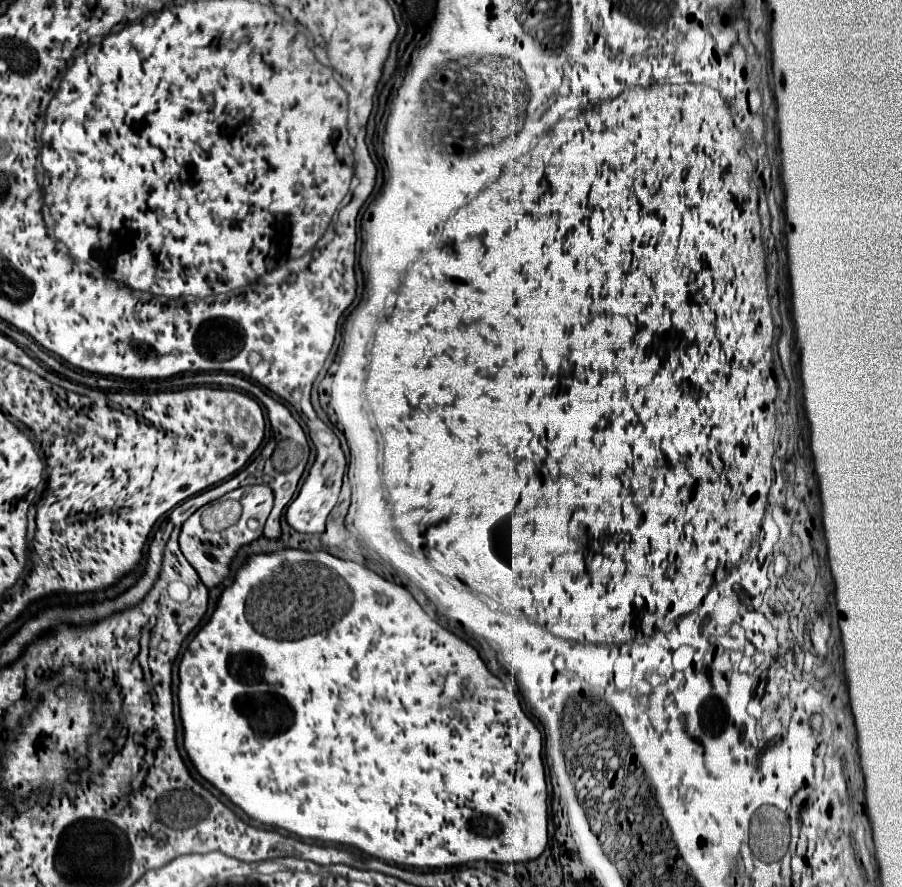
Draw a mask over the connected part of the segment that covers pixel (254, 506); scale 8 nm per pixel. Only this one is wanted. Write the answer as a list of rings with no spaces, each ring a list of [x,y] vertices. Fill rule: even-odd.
[[[246,485],[246,487],[238,487],[238,489],[230,491],[230,493],[226,495],[226,499],[236,499],[236,501],[240,501],[240,505],[242,505],[242,515],[240,515],[240,519],[238,519],[234,525],[230,525],[228,529],[224,529],[224,531],[220,531],[220,533],[208,533],[208,531],[200,525],[200,515],[202,515],[202,511],[206,509],[206,507],[202,507],[202,509],[198,509],[198,511],[184,523],[182,533],[180,533],[180,549],[182,549],[182,553],[184,553],[184,557],[188,559],[188,563],[196,569],[196,573],[200,575],[202,583],[204,583],[208,589],[214,587],[214,585],[218,585],[218,583],[226,577],[228,567],[230,567],[230,561],[232,561],[232,557],[236,555],[238,547],[242,547],[242,545],[246,545],[246,543],[250,543],[250,541],[262,537],[262,533],[264,533],[264,523],[266,523],[270,511],[272,511],[272,507],[274,507],[274,493],[272,493],[272,489],[270,489],[268,485]]]

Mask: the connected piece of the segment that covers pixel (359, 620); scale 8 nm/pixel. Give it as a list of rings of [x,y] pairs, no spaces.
[[[304,549],[250,555],[236,571],[232,585],[222,591],[210,621],[196,633],[184,651],[178,677],[184,749],[194,769],[260,825],[284,829],[300,839],[354,847],[376,859],[420,869],[444,869],[472,861],[528,863],[538,859],[548,845],[548,789],[544,787],[546,775],[540,755],[543,737],[531,717],[523,711],[519,697],[488,671],[472,645],[432,621],[404,587],[382,579],[354,561],[338,559],[326,551],[310,553]]]

